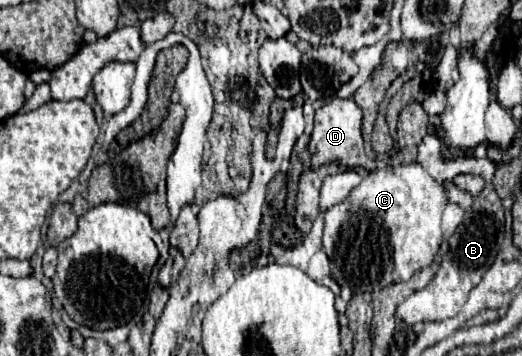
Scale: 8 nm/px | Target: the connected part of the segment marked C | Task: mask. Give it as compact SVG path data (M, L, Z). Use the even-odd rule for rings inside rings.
M418 162L370 172L344 202L324 214L324 250L330 258L332 278L340 286L348 282L354 292L380 292L390 284L408 280L416 270L430 266L442 242L440 218L446 204L448 196L444 184L434 180Z

